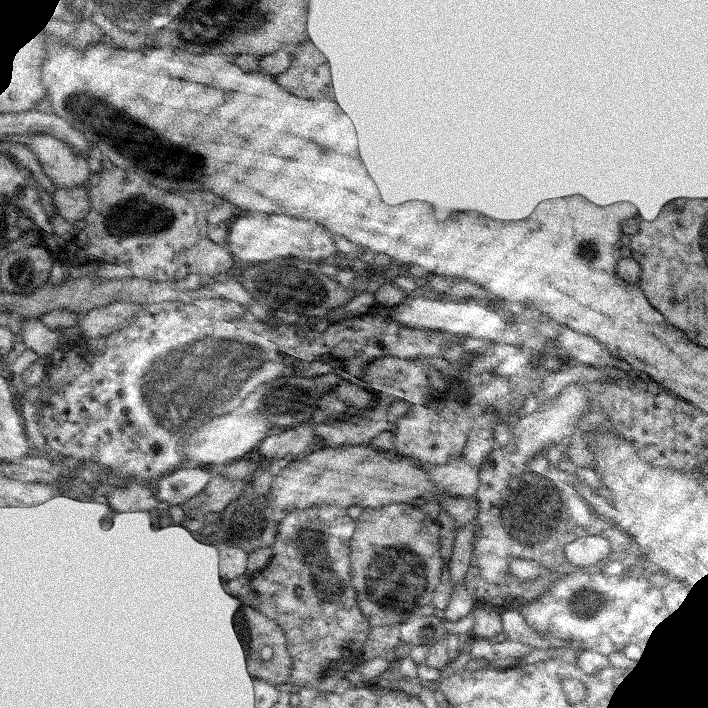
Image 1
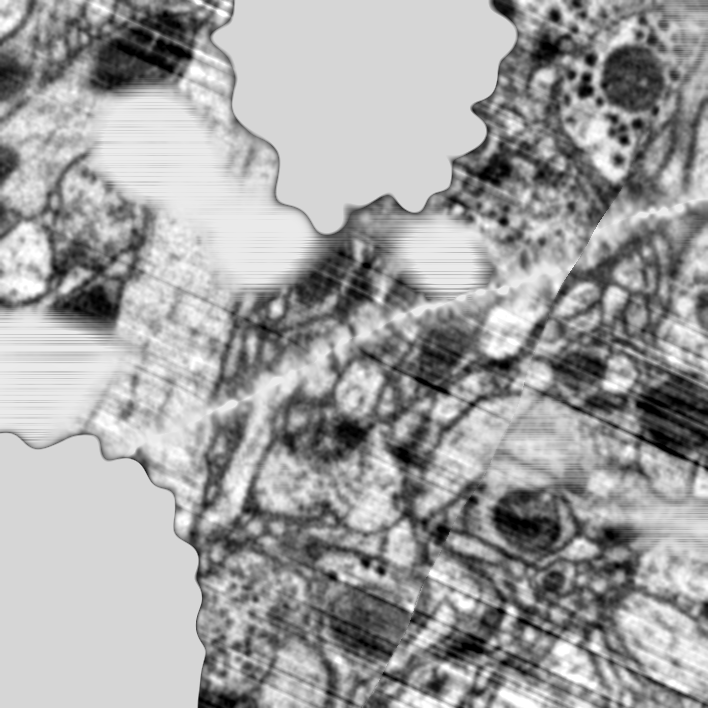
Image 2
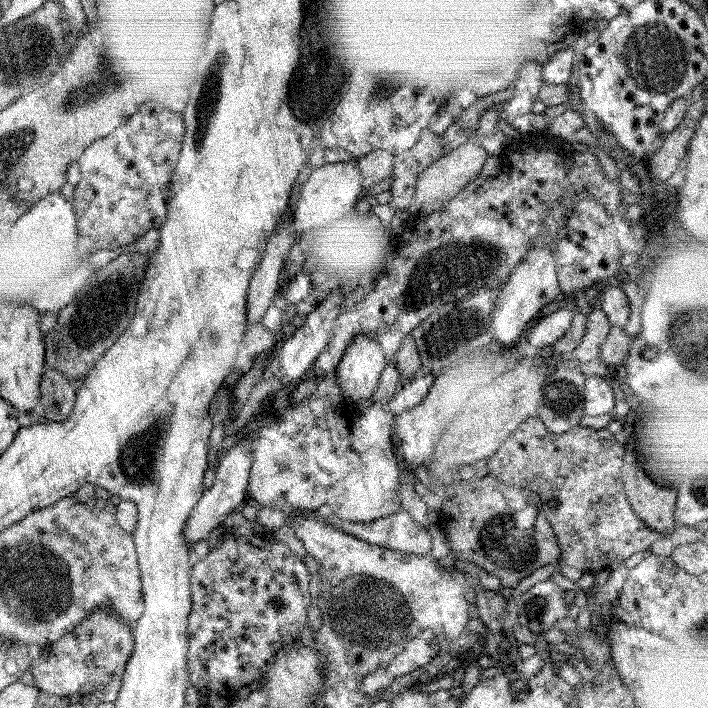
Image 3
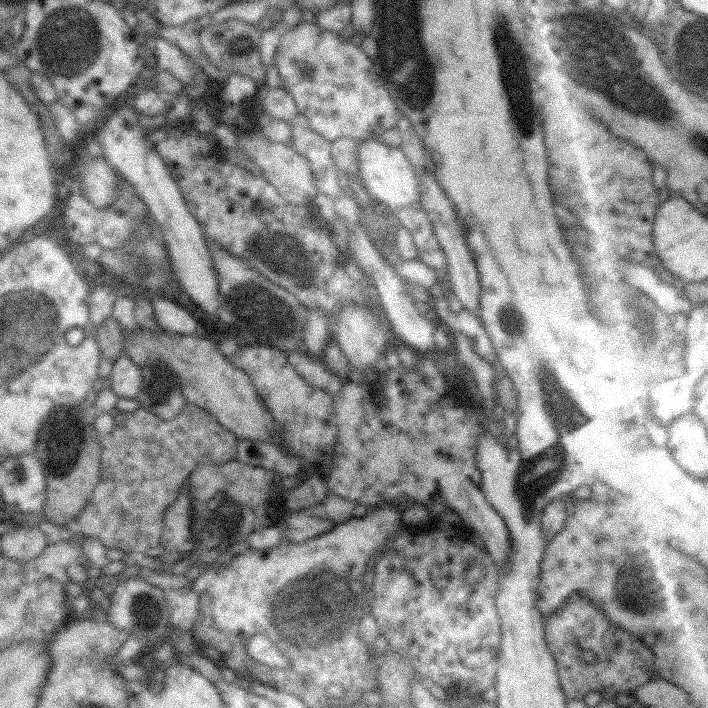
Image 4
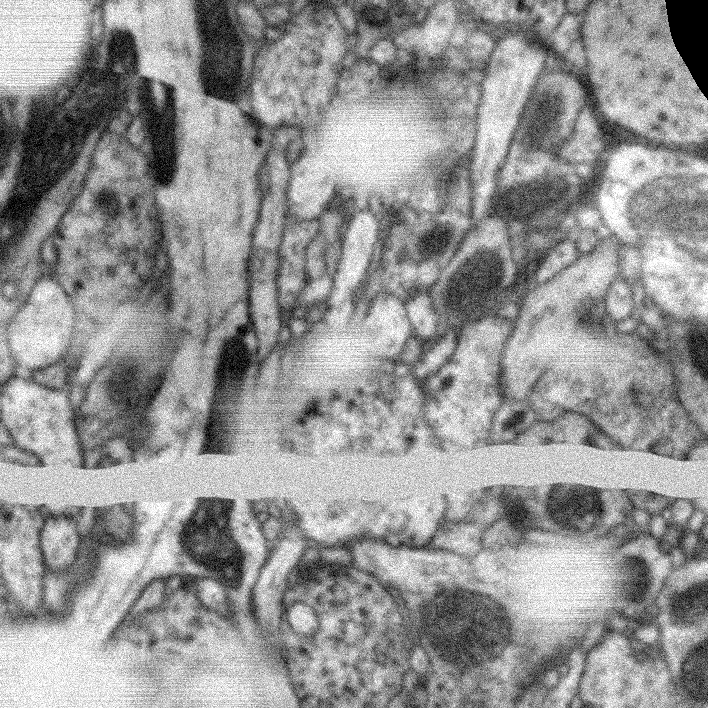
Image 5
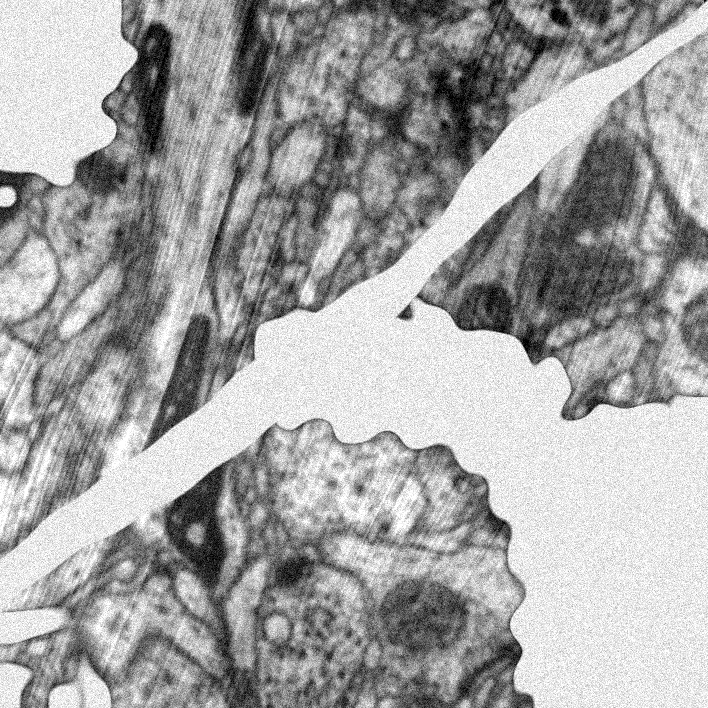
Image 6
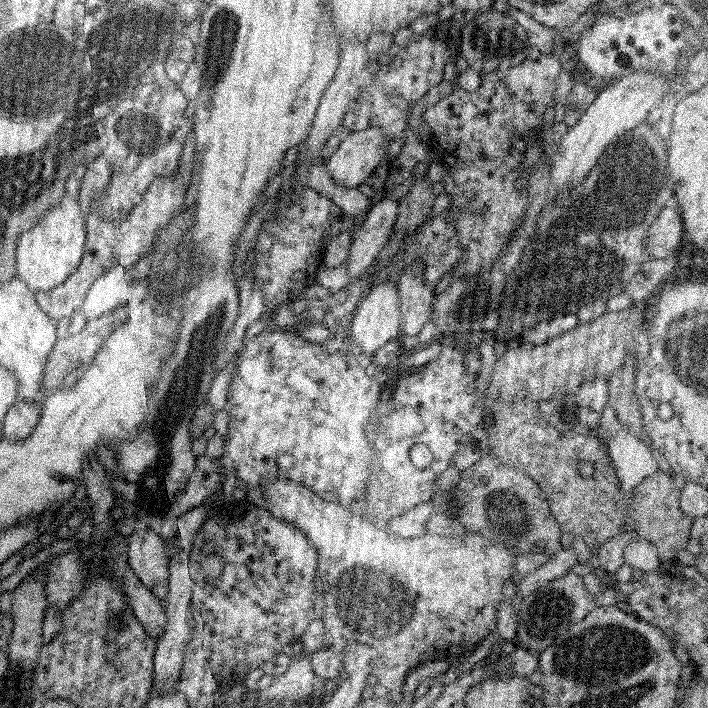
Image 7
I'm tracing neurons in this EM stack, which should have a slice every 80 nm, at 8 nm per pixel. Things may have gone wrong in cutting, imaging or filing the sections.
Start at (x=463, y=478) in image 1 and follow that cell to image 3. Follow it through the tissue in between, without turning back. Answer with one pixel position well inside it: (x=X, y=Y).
(x=406, y=537)

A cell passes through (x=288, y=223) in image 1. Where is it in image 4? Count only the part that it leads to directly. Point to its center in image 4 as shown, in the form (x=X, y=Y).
(x=386, y=175)

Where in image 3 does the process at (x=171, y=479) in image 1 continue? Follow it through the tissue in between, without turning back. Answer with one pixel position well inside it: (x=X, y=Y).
(x=551, y=329)

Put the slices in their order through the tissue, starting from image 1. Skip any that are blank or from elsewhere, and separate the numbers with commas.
1, 2, 3, 4, 5, 6, 7

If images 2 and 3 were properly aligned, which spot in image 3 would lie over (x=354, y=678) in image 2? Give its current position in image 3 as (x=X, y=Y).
(x=352, y=665)

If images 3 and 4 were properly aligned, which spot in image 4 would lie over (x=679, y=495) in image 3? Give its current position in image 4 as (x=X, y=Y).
(x=45, y=477)

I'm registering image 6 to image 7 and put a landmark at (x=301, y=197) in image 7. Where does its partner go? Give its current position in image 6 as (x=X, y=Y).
(x=258, y=196)

